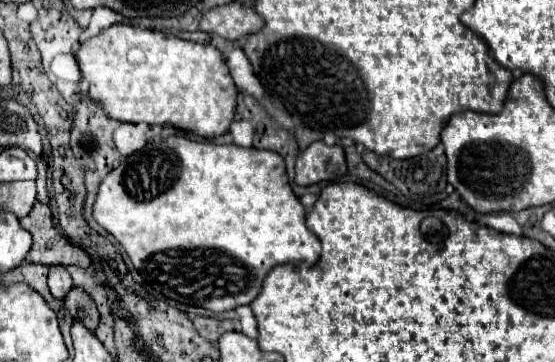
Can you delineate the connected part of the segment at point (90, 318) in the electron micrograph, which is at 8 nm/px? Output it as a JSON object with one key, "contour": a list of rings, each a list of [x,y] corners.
{"contour":[[[72,288],[64,298],[64,306],[72,314],[72,318],[80,320],[90,332],[94,332],[98,328],[100,316],[98,316],[96,304],[82,288]]]}

